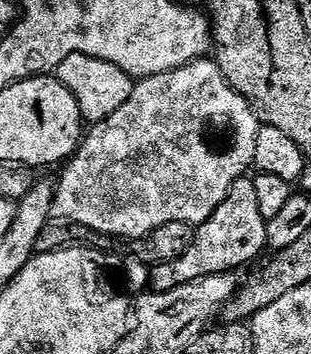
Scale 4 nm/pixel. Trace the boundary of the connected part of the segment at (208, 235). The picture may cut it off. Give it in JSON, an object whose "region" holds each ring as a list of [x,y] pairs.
{"region":[[[242,178],[234,182],[230,194],[196,228],[194,242],[190,242],[190,250],[182,254],[182,258],[171,260],[165,264],[155,265],[150,272],[150,288],[154,292],[174,290],[178,286],[186,286],[186,282],[198,282],[198,278],[206,278],[210,274],[236,272],[243,264],[248,264],[260,251],[268,248],[268,221],[262,218],[262,210],[258,210],[258,193],[254,190],[254,179]]]}

